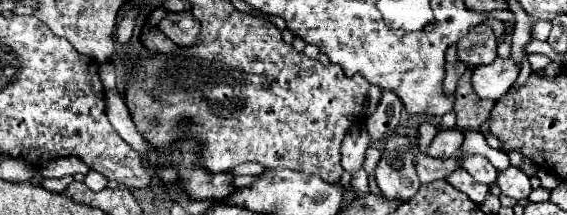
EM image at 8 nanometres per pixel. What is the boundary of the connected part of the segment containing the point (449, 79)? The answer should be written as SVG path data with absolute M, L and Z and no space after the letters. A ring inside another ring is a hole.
M449 46L447 48L447 68L445 68L445 92L453 94L457 80L461 78L461 74L467 70L467 66L463 66L463 62L459 62L457 56L457 46Z

